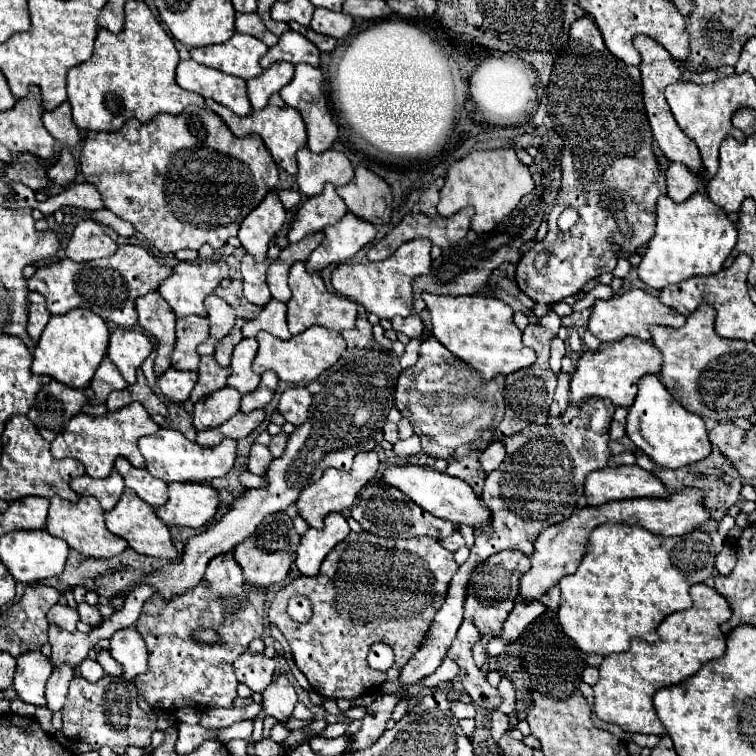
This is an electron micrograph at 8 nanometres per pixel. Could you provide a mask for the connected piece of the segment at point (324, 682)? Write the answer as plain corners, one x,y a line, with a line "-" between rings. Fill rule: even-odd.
350,532
350,536
346,536
344,542
336,544
336,548
324,558
318,576
312,578
300,576
276,592
268,610
268,622
278,626
284,638
288,640
294,662
300,668
300,672
308,678
314,692
318,692
324,698
354,700
366,692
378,690
376,686
380,686
384,680
398,680
400,668
410,660
416,648
420,648
434,620
434,614
444,604
448,584
456,574
456,570
458,564
452,552
442,548
442,544
436,538
422,536
400,540
400,538
378,538
370,532
358,534
-
296,594
306,596
314,606
314,614
306,624
298,624
290,620
286,614
286,604
-
376,642
384,642
396,652
396,662
386,672
372,670
366,662
368,650

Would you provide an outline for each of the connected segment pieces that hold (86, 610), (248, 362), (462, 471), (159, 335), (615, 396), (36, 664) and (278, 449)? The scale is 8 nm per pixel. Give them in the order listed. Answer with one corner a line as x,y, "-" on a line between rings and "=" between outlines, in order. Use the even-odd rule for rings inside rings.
82,602
78,604
78,614
80,614
80,620
84,624
90,624
92,628
96,628
102,620
102,614
98,612
98,606
90,606
88,602
=
244,338
240,344
236,344
232,354
232,374
228,376
228,386
236,388
240,394
252,392
260,384
260,376
252,370
252,360
256,356
258,344
254,338
=
474,450
474,452
470,452
464,460
460,460
460,462
450,462
446,474
456,476
456,478
462,478
462,480
464,480
466,484
470,484
472,490
480,496
480,494
482,494
484,480
486,480
486,474
482,472
478,458
480,458
480,452
=
150,292
150,294
142,296
142,298
138,298
136,300
136,310
138,310
138,316
140,316
138,324
156,338
158,346
156,346
156,358
154,358
154,374
160,376
170,368
170,356
172,356
172,350
174,350
174,340
176,340
176,336
174,336
176,316
174,316
174,312
168,308
166,300
158,292
=
624,338
620,342
600,344
596,352
586,350
578,358
578,368
572,374
572,388
570,388
570,402
582,404
588,396
590,398
608,398
614,406
628,408
638,392
638,380
646,374
660,374
662,356
660,350
652,342
644,342
640,338
=
26,652
18,658
14,688
18,698
32,706
46,706
44,686
52,674
52,664
42,652
=
284,432
272,436
272,442
268,446
268,450
272,452
272,456
280,456
284,452
284,448
286,448
286,442
288,442
288,434
284,434

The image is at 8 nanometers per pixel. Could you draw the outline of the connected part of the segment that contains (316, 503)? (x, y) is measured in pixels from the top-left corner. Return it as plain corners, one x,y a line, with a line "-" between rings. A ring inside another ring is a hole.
360,452
354,456
354,464
348,472
340,472
340,470
334,470
334,468
328,468
324,470
322,478
314,484
310,484
298,498
296,502
296,508
298,508
298,514
312,526
312,528
322,528
324,526
324,518
328,512
344,512
348,510
358,492
368,484
368,480
372,480
376,474
378,474
378,466
380,466
380,460
378,460
378,454
376,452

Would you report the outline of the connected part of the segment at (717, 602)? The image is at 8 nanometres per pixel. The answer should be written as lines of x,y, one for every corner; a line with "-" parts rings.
694,584
690,588
690,596
694,600
694,606
690,610
670,614
660,624
660,640
656,644
634,638
628,652
610,654
602,660
600,680
594,686
594,704
600,720
618,724
626,732
662,736
664,726
658,720
652,704
656,690
684,682
686,678
694,676
702,664
724,654
726,644
720,626
732,616
726,598
708,584

